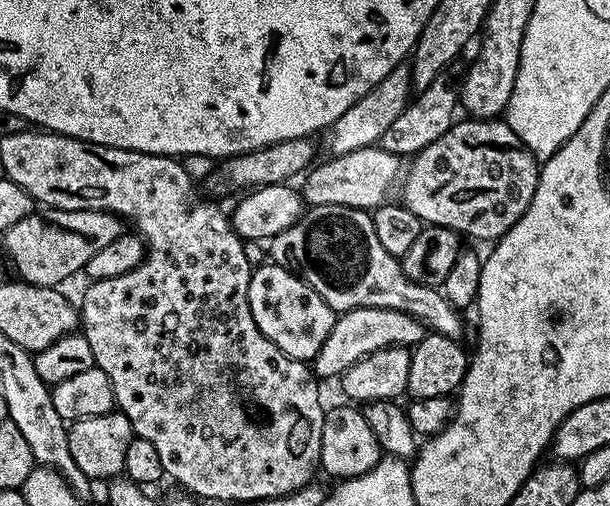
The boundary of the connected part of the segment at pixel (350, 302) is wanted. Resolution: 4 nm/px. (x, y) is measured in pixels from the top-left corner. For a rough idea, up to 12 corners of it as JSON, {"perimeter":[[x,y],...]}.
{"perimeter":[[310,206],[270,259],[329,307],[392,308],[459,340],[460,309],[411,280],[366,208]]}

